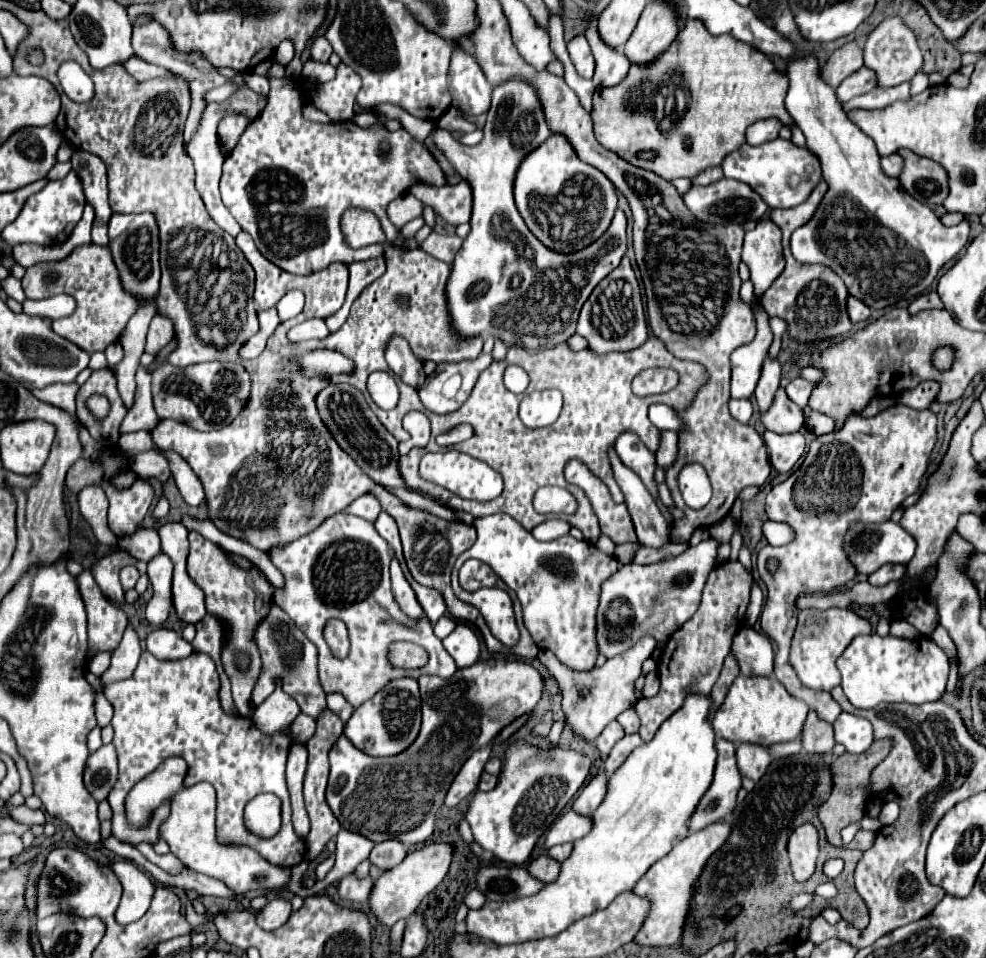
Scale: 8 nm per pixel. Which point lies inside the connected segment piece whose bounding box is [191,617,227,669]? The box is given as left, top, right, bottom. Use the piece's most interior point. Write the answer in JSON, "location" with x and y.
{"location":[210,632]}

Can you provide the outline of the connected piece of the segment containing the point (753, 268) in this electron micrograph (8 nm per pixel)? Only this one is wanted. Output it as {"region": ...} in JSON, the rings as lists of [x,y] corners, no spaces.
{"region":[[[759,219],[753,231],[745,233],[743,263],[751,271],[755,297],[761,297],[781,275],[785,259],[781,253],[781,231],[771,219]]]}

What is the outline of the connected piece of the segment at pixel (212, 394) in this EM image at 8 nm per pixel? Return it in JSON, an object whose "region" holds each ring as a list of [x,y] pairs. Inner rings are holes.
{"region":[[[199,363],[191,367],[165,367],[153,373],[153,405],[159,419],[175,419],[197,431],[213,431],[229,425],[249,397],[249,373],[237,363]]]}

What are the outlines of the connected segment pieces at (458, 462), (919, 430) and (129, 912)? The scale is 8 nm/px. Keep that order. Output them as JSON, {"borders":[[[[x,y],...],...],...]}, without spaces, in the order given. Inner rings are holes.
{"borders":[[[[445,451],[445,453],[427,453],[421,459],[421,467],[419,467],[421,475],[433,483],[439,483],[441,487],[453,491],[459,497],[465,499],[477,499],[477,501],[489,501],[495,499],[497,495],[501,495],[504,484],[501,475],[497,475],[497,471],[489,469],[489,465],[485,465],[483,461],[459,453],[459,451]]],[[[895,403],[871,419],[851,417],[839,431],[815,437],[799,471],[775,485],[767,495],[767,517],[791,525],[797,537],[787,547],[765,545],[757,555],[757,571],[768,589],[767,603],[761,613],[761,629],[779,647],[775,655],[775,679],[785,685],[789,695],[805,701],[829,723],[839,717],[839,703],[831,693],[805,687],[789,663],[789,649],[800,613],[795,599],[800,595],[831,593],[857,575],[843,547],[847,529],[855,521],[889,521],[903,499],[921,489],[935,443],[937,415],[931,409],[917,411]],[[769,557],[781,563],[775,575],[765,569]]],[[[113,861],[109,863],[109,867],[123,885],[123,897],[117,909],[117,921],[121,925],[127,925],[141,919],[149,909],[155,883],[149,881],[147,873],[141,871],[131,861]]]]}

